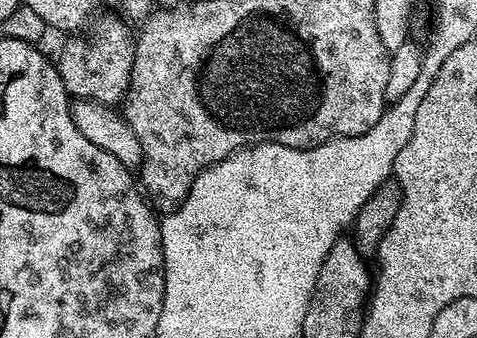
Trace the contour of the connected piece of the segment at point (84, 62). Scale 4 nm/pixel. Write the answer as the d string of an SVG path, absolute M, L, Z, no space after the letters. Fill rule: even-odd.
M98 16L88 30L89 38L67 46L55 64L70 98L98 101L113 107L124 102L125 92L129 89L135 37L132 32L129 34L130 26L120 16L109 16Z

